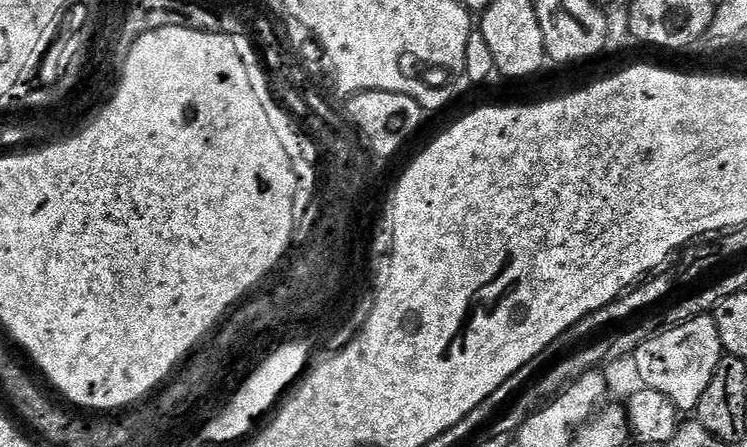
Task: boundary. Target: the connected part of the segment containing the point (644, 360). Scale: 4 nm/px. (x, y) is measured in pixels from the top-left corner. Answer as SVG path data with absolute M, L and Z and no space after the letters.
M711 315L695 316L692 320L665 327L663 331L657 331L650 339L642 342L635 352L639 383L650 390L658 390L658 394L666 394L666 398L670 398L681 413L688 414L698 406L702 394L706 394L706 386L710 386L710 378L714 378L714 370L718 370L718 362L726 354L722 338L718 338L718 326Z

